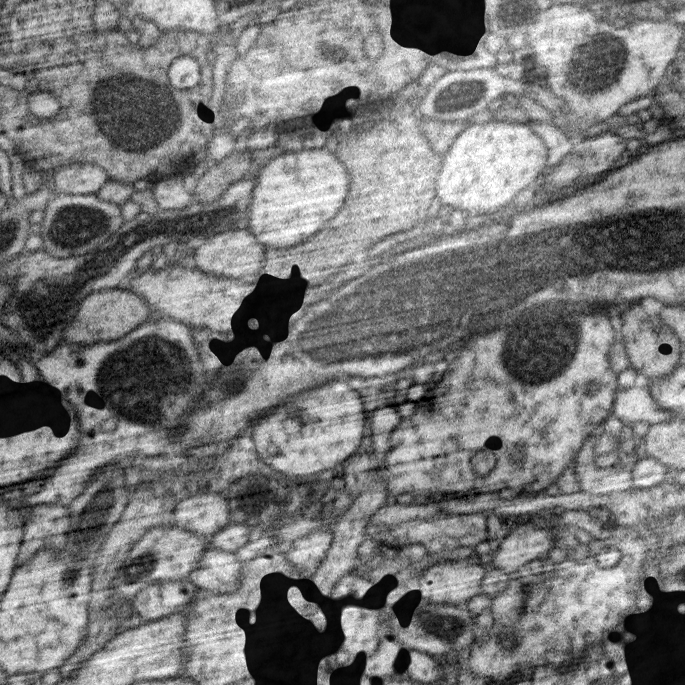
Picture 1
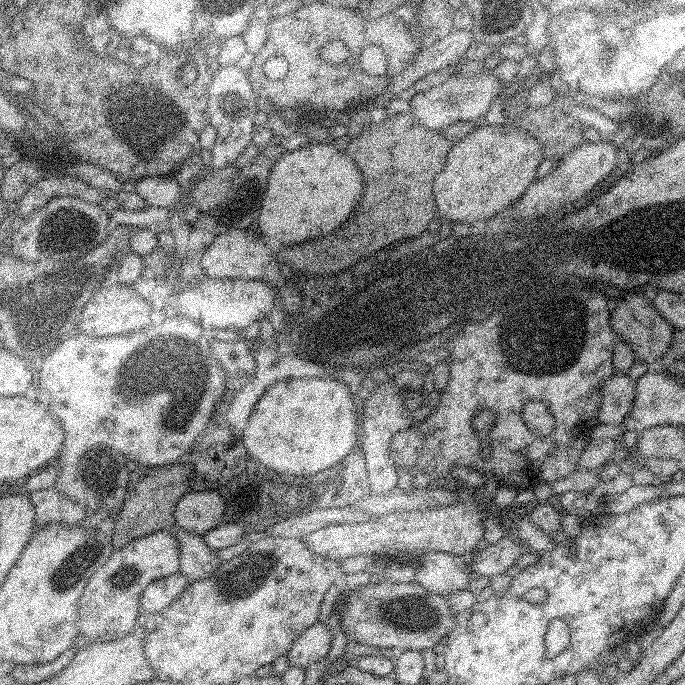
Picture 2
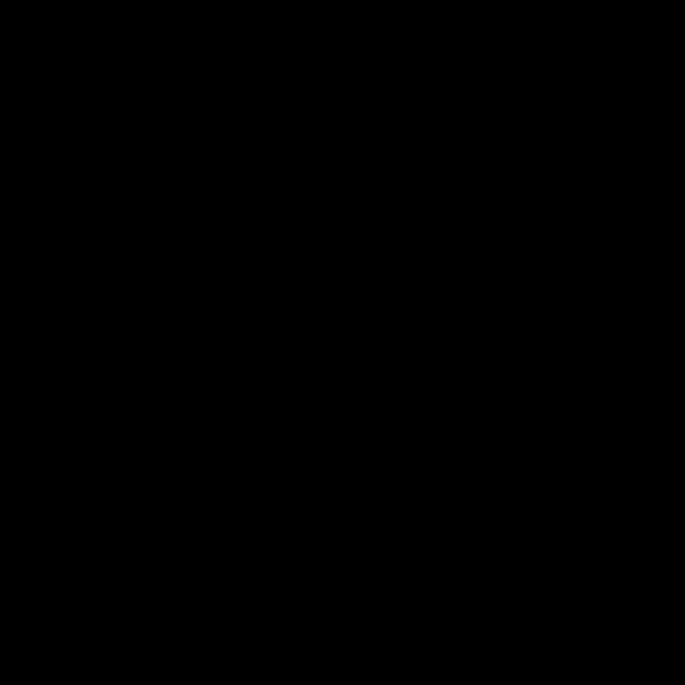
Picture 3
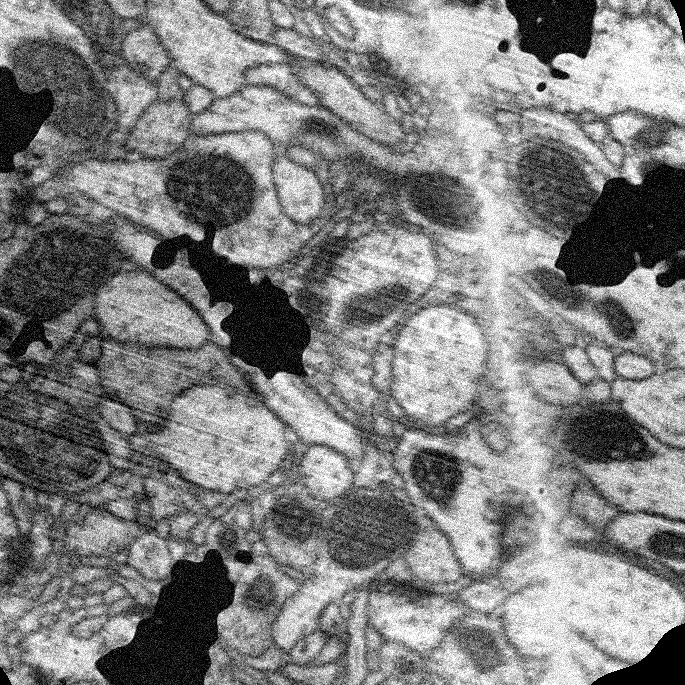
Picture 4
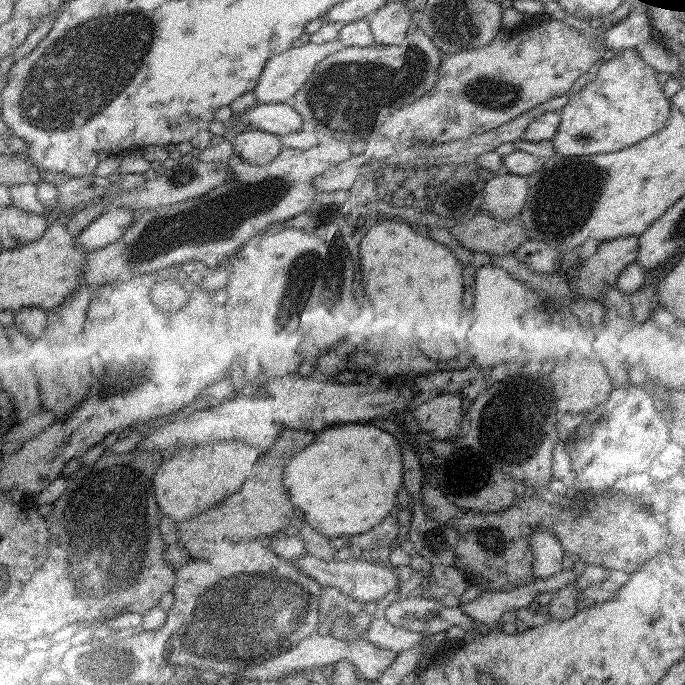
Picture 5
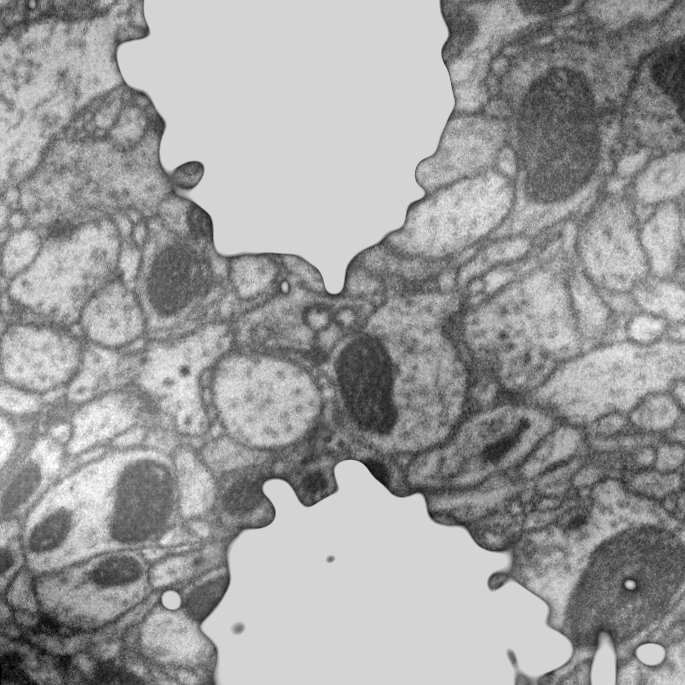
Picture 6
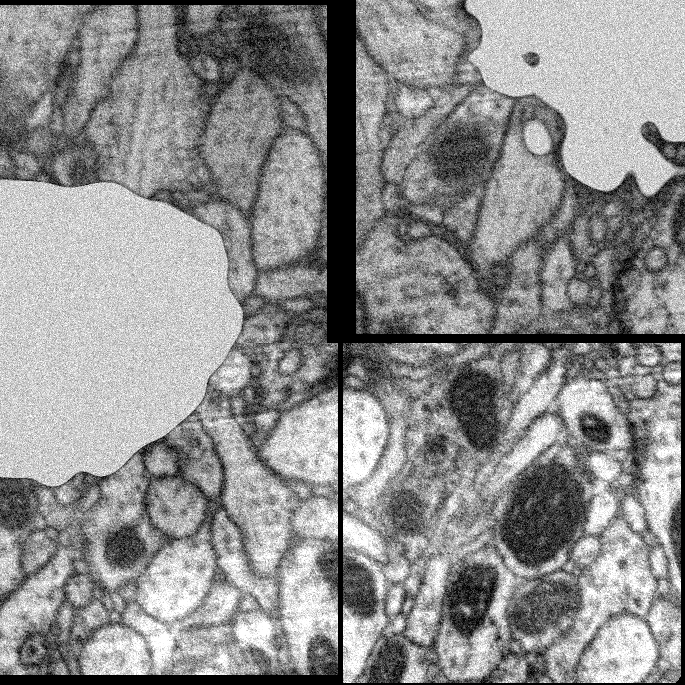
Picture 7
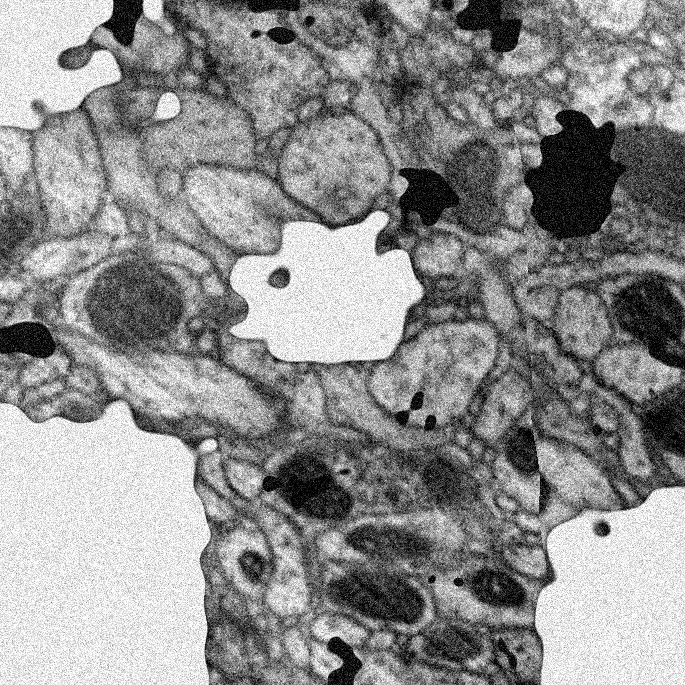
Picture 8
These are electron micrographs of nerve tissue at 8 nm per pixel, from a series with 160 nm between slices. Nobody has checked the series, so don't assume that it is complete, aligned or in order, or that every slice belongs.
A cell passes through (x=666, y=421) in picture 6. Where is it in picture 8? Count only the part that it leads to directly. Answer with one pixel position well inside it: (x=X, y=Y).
(x=50, y=363)

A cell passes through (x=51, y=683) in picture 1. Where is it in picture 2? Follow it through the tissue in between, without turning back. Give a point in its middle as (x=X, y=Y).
(x=25, y=675)

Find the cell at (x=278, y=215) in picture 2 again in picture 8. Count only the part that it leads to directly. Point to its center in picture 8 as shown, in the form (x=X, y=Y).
(x=333, y=164)

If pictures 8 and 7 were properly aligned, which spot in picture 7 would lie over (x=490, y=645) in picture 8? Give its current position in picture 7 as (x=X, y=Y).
(x=514, y=650)

